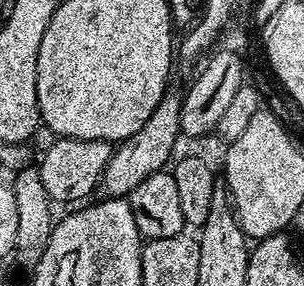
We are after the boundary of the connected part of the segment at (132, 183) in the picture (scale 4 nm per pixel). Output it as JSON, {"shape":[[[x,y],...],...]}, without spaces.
{"shape":[[[175,87],[168,88],[161,103],[157,103],[153,116],[133,136],[126,137],[114,146],[101,182],[101,189],[104,189],[107,197],[126,198],[141,183],[145,183],[149,175],[160,172],[166,166],[163,164],[167,160],[172,160],[171,152],[175,149],[175,140],[180,140],[181,137],[179,120],[183,114],[183,96]]]}

